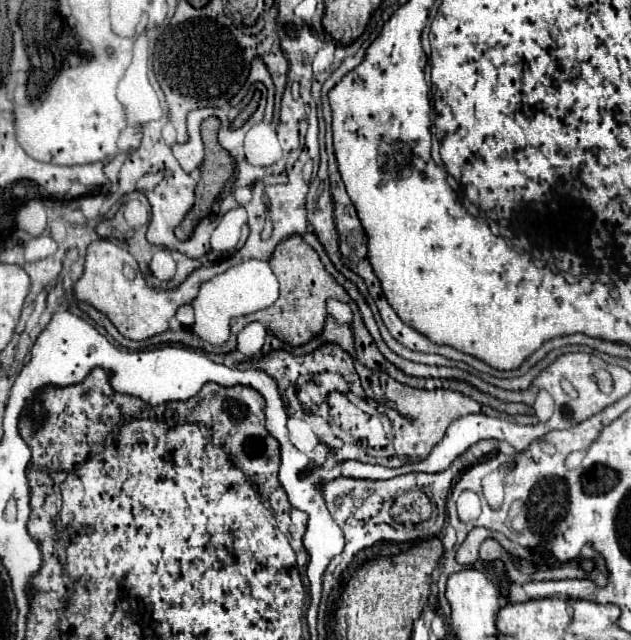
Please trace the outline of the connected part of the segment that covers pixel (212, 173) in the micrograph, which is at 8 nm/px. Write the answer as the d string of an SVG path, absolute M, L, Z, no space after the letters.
M207 117L203 123L201 123L201 137L203 137L203 143L205 143L205 161L201 165L201 179L197 183L197 201L193 205L193 209L187 213L187 217L181 221L181 225L175 229L175 235L179 241L187 241L195 229L195 225L205 219L209 213L211 213L211 205L217 201L217 197L221 195L225 183L229 181L229 177L233 175L233 169L235 169L235 161L231 159L231 155L227 155L227 151L223 151L223 147L219 147L219 141L217 141L217 131L219 131L219 125L221 121L217 117Z

